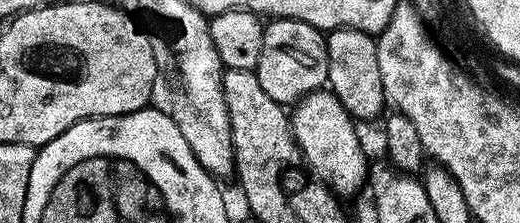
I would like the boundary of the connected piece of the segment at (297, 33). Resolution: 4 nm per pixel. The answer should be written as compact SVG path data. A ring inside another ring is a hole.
M274 17L265 24L256 74L260 89L264 89L272 101L283 105L293 104L299 97L321 88L327 82L327 73L328 53L323 32L299 19Z

